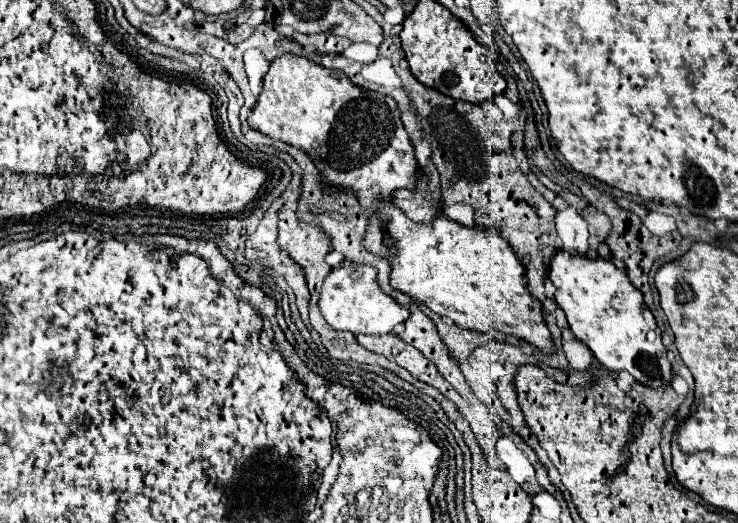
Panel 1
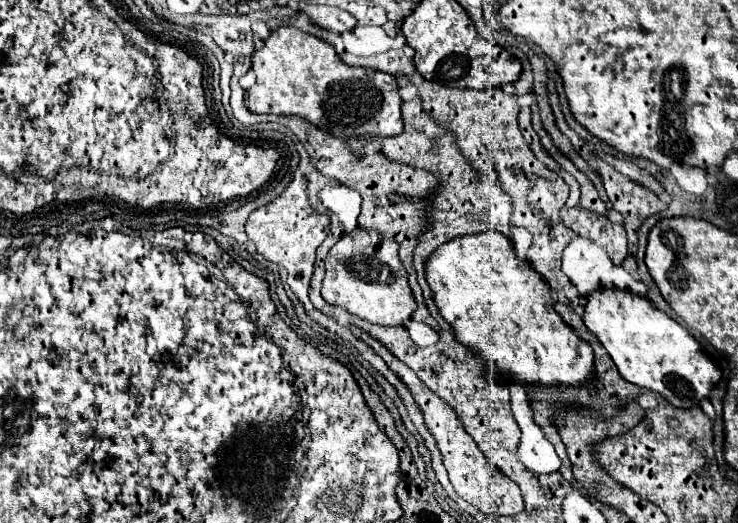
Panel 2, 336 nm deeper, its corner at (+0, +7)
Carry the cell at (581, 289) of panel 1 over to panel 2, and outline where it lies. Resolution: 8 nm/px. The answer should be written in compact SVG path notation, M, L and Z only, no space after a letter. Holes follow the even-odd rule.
M615 287L597 289L597 291L589 293L587 303L585 303L583 323L603 343L603 347L615 361L623 379L663 395L675 407L697 407L699 401L705 399L709 395L709 391L713 389L713 385L721 379L721 371L701 351L701 347L693 339L693 335L685 327L675 323L671 317L667 317L663 311L653 307L653 303L649 299L639 297L637 293L631 293L627 289L615 289Z

